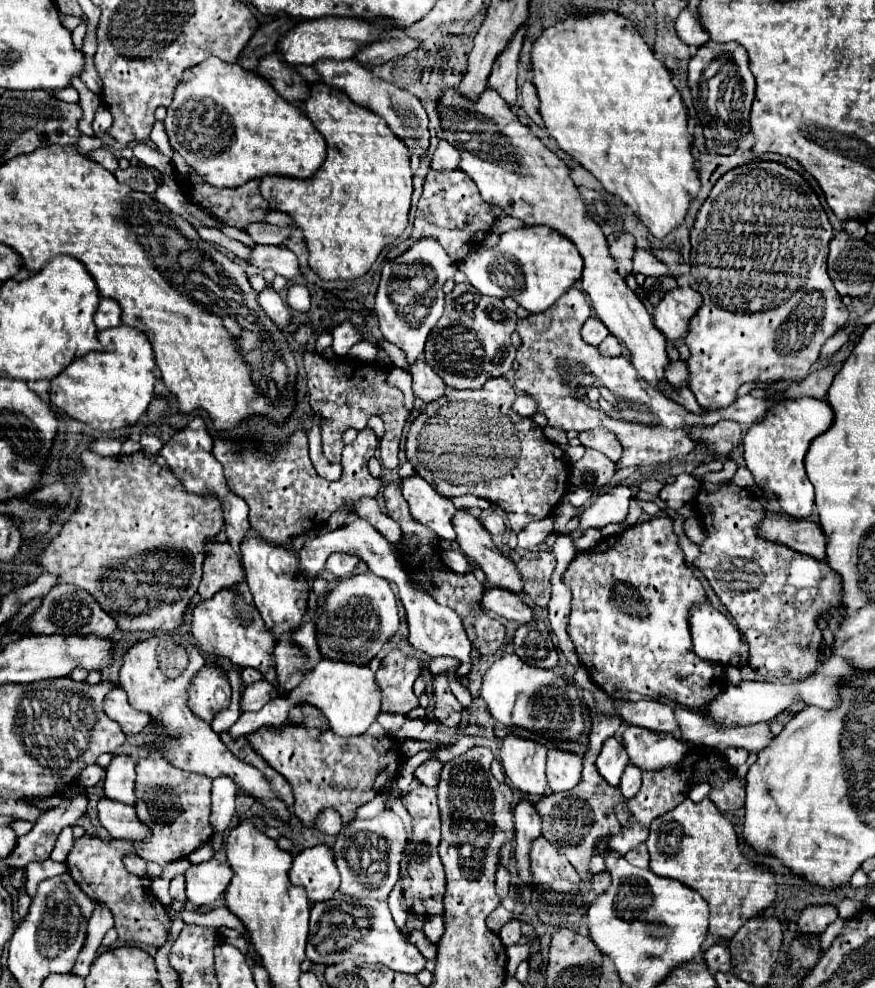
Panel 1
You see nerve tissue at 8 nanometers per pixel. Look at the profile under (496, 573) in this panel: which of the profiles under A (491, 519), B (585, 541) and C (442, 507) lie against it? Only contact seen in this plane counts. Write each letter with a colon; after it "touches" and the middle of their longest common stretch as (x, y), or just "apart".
A: touches (484, 527)
B: apart
C: touches (453, 524)

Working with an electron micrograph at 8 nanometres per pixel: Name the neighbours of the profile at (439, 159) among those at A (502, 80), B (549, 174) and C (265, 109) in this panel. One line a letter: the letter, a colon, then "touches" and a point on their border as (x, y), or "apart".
A: apart
B: touches (456, 149)
C: apart

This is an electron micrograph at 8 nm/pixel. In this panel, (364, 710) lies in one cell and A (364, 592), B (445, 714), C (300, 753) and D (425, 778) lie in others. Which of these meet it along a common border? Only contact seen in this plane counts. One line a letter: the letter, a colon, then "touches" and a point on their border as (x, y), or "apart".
A: touches (344, 662)
B: apart
C: touches (328, 722)
D: apart

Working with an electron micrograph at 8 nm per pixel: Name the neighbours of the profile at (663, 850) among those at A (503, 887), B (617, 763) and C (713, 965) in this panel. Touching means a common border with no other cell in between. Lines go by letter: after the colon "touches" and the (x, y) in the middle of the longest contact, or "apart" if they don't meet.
A: apart
B: apart
C: touches (715, 944)

